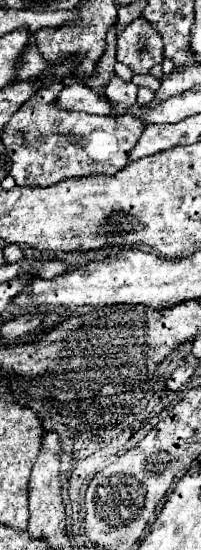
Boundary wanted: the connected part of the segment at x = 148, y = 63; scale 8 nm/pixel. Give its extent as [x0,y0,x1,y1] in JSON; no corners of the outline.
[116,19,162,73]

